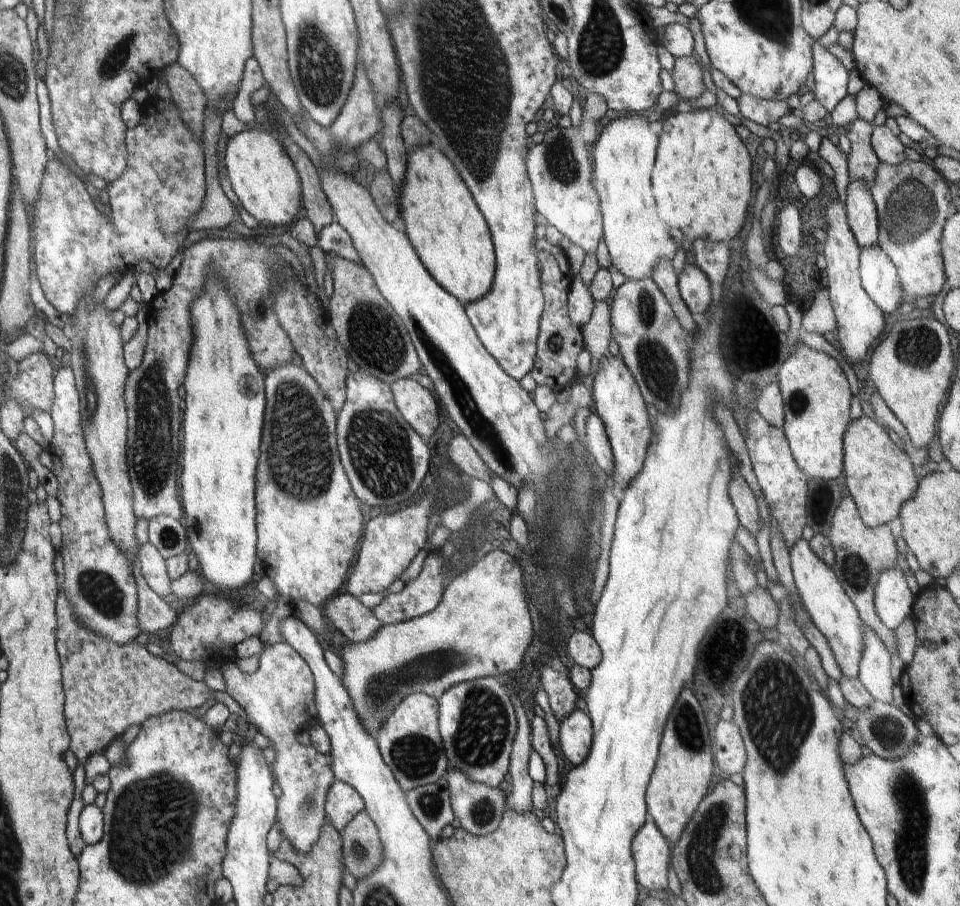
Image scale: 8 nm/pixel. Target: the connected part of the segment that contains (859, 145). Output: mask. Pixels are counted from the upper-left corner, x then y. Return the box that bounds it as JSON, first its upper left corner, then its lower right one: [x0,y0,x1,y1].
[847,118,881,190]

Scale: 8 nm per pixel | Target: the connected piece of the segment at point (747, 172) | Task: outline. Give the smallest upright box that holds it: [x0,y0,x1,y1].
[651,108,751,244]

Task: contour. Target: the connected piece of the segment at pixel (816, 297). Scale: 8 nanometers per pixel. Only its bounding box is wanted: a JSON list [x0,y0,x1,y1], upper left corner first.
[801,288,837,336]

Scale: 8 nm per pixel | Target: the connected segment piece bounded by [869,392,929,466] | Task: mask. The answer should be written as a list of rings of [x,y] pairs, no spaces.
[[[873,392],[869,402],[871,402],[871,410],[873,410],[873,414],[875,414],[877,424],[879,424],[881,428],[885,428],[885,430],[889,430],[889,428],[891,428],[891,430],[897,434],[897,438],[901,440],[901,444],[903,444],[903,452],[907,454],[909,462],[911,462],[913,466],[921,466],[921,464],[929,462],[927,448],[921,448],[921,450],[913,448],[911,438],[909,438],[907,430],[903,428],[901,420],[897,420],[897,418],[895,418],[895,414],[887,408],[887,404],[885,404],[885,402],[883,402],[883,398],[879,396],[879,392]]]

